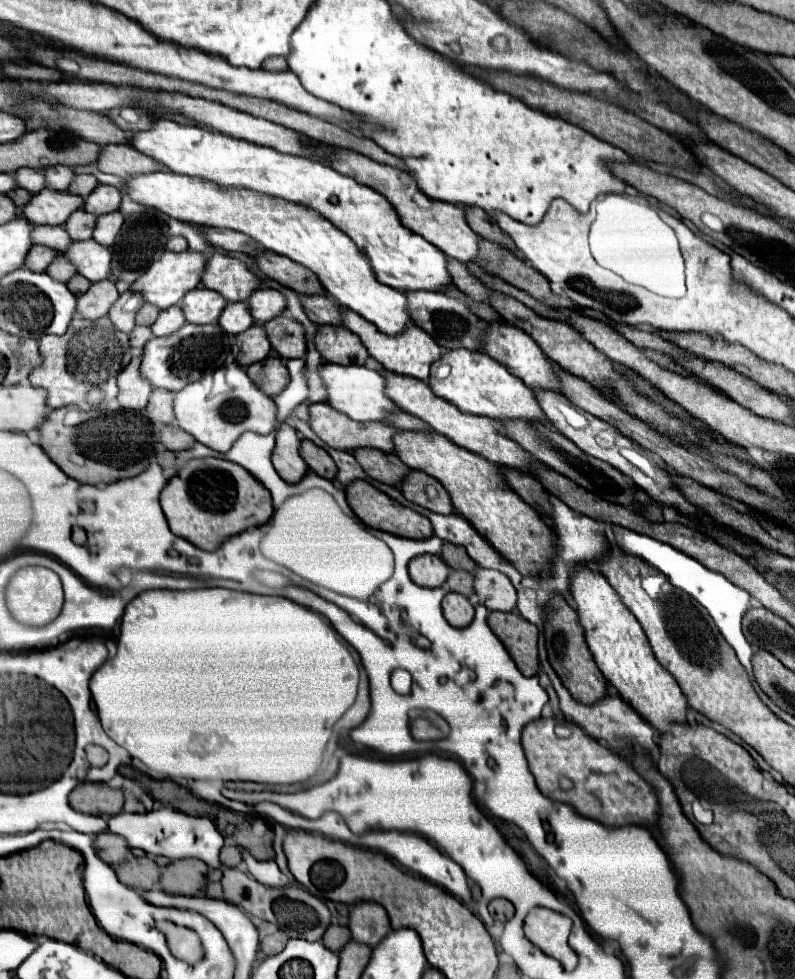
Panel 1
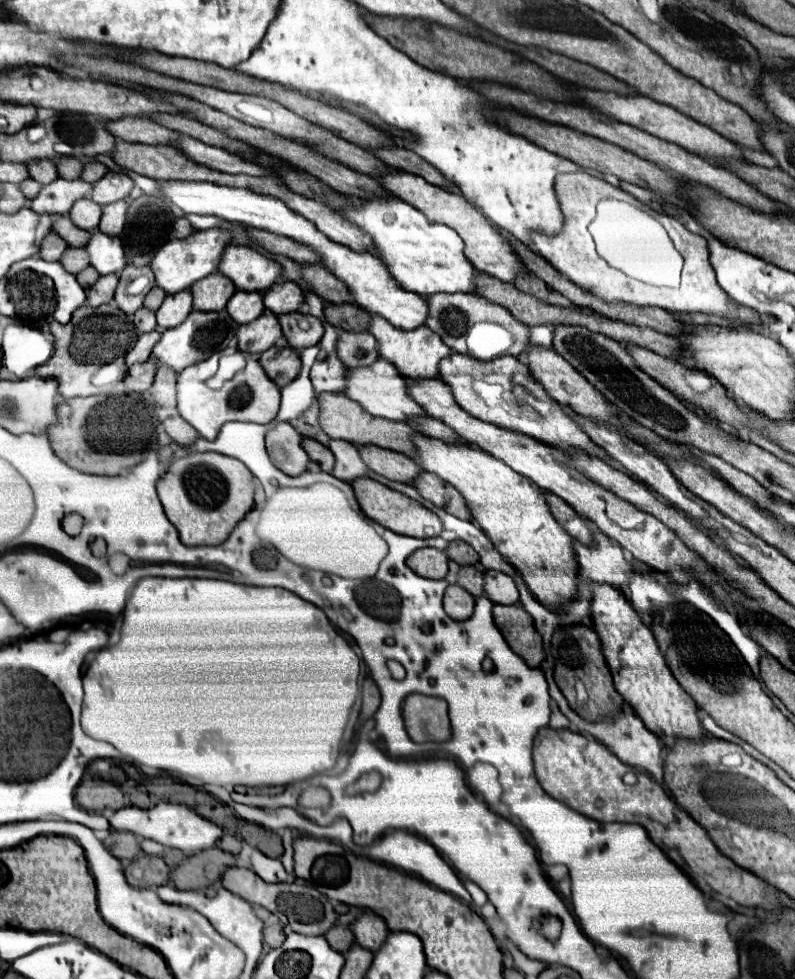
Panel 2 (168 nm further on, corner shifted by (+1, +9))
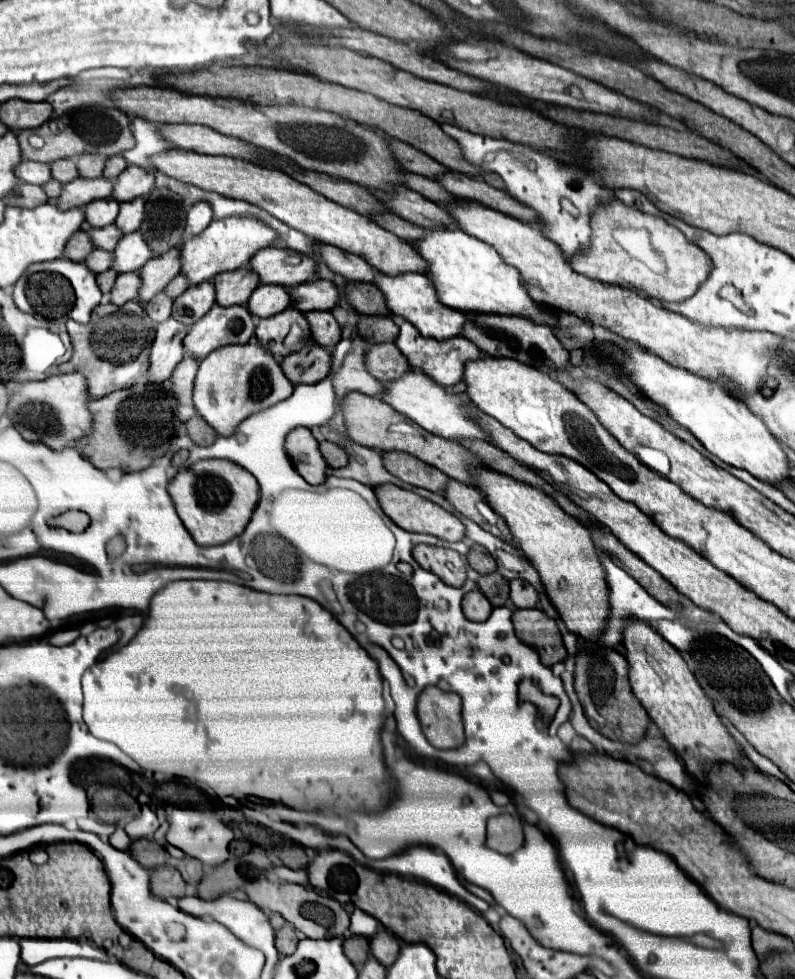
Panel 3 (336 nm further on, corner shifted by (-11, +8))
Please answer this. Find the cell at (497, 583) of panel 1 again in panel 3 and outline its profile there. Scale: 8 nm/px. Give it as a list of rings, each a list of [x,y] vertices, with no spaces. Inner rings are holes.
[[[512,580],[510,582],[510,600],[516,608],[536,608],[538,592],[526,580]]]

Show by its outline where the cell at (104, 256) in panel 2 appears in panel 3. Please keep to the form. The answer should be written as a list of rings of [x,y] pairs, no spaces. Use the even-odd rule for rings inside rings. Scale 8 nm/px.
[[[140,232],[126,234],[114,250],[114,270],[116,272],[136,272],[152,258],[144,236]]]

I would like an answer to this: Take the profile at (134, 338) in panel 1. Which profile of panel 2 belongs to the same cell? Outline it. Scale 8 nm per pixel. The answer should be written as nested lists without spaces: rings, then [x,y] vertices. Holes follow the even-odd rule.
[[[140,307],[140,311],[136,311],[134,315],[134,325],[138,329],[138,333],[148,333],[148,331],[154,331],[156,329],[156,317],[154,317],[154,311],[148,311],[146,307]]]

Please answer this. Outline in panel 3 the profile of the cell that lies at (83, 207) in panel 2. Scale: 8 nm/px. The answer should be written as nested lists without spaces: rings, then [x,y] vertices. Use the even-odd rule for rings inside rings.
[[[104,198],[104,200],[94,200],[92,204],[88,204],[84,208],[84,214],[86,214],[86,222],[92,226],[92,228],[102,228],[102,226],[108,226],[116,220],[118,216],[118,202],[114,198]]]

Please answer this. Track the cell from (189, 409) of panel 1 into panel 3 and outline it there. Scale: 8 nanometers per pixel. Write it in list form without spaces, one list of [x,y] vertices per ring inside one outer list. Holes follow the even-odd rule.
[[[232,344],[228,348],[218,348],[200,362],[194,384],[194,406],[220,436],[230,436],[244,418],[286,400],[292,392],[292,382],[284,376],[270,352],[260,344]]]

